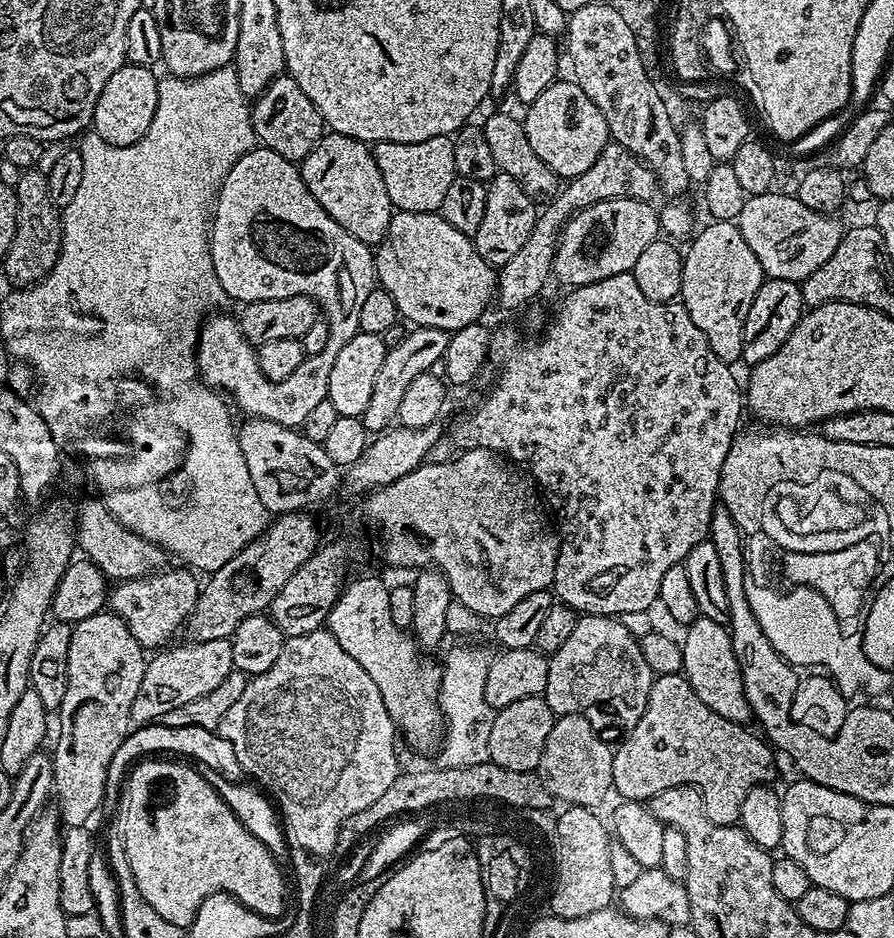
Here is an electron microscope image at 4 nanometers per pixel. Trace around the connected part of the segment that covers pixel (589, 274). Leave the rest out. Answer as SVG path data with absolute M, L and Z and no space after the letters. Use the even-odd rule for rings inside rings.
M614 198L582 209L564 224L564 233L554 254L553 277L573 289L584 284L614 278L614 274L631 272L642 250L661 235L659 211L646 200Z

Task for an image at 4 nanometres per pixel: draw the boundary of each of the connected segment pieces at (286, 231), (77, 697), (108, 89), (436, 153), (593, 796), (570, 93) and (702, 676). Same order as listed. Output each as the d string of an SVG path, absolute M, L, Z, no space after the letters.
M257 146L247 152L226 174L220 191L216 193L214 211L210 216L210 247L214 274L222 286L225 297L230 301L251 302L269 300L283 296L309 296L320 306L323 319L329 324L329 341L326 348L317 356L305 359L303 368L294 370L285 380L268 380L258 366L256 348L244 337L239 323L228 316L209 315L203 321L200 341L196 344L196 367L198 375L209 388L229 392L236 399L236 404L248 418L259 418L278 422L293 430L299 429L306 422L307 416L314 411L318 402L328 399L330 370L338 350L350 342L360 331L358 314L362 314L362 301L370 295L370 290L377 287L376 258L373 249L358 242L310 194L306 182L300 177L299 167L293 161L274 154L274 150Z
M103 610L92 617L83 618L72 624L72 633L70 634L70 654L66 654L66 695L62 697L62 706L58 710L60 716L60 741L56 744L56 749L51 749L52 757L52 782L54 785L54 804L60 807L58 816L68 828L83 828L89 822L88 819L92 815L101 811L103 802L103 791L106 790L107 768L110 766L111 758L117 753L118 748L122 746L127 739L132 723L132 707L134 706L134 698L138 698L138 686L142 686L142 674L146 663L146 650L138 642L138 638L134 638L134 634L130 634L130 626L126 626L126 622L122 622L122 618L118 618L110 610Z
M124 63L114 70L110 82L98 94L98 106L94 106L91 127L106 142L119 148L128 148L150 130L150 122L154 122L154 110L158 106L160 80L151 67L142 64Z
M452 136L426 138L426 142L409 144L381 140L375 145L374 155L378 170L382 170L382 182L386 182L386 194L390 194L393 209L439 213L442 198L446 198L446 190L450 190L450 182L454 182L457 176Z
M566 715L553 721L540 759L540 772L548 792L562 803L598 808L613 789L613 747L599 737L597 729L581 715Z
M557 78L532 104L527 105L522 123L526 130L526 139L534 149L534 154L546 162L549 170L560 178L571 178L578 174L586 174L590 166L594 166L594 158L602 154L602 150L610 142L606 118L590 98L586 98L586 90L576 85L575 79Z
M697 615L687 625L685 636L682 636L684 650L684 670L682 675L688 679L694 694L714 710L714 714L722 714L722 718L730 718L730 722L747 725L753 719L752 707L746 698L746 690L742 682L740 667L734 654L731 631L718 622L710 622L710 618Z

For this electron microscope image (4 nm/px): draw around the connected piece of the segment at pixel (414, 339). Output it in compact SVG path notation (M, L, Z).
M419 326L411 330L405 331L401 341L393 348L389 348L386 358L382 358L378 379L374 381L374 391L370 394L370 403L366 405L362 417L369 434L383 434L393 427L397 423L398 408L402 406L402 398L405 397L410 382L414 382L418 374L433 371L444 359L449 333L437 328Z

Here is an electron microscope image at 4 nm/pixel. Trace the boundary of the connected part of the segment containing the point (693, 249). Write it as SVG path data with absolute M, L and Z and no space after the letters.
M712 220L691 237L688 252L683 253L684 269L679 299L694 318L694 326L706 334L710 350L729 366L735 365L742 354L746 314L754 302L754 294L765 282L766 275L758 258L746 244L736 222Z

